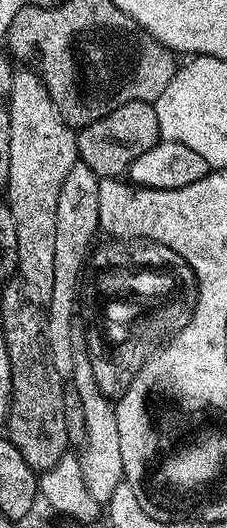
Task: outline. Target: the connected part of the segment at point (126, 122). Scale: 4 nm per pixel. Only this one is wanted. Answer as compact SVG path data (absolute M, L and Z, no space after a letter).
M128 101L128 105L120 105L120 109L112 109L108 117L77 132L78 158L102 179L117 179L129 172L132 161L140 157L140 153L148 153L162 139L160 121L156 121L156 109L153 103L144 101Z

